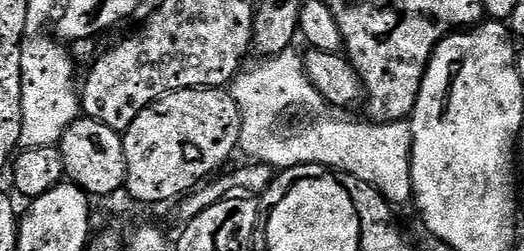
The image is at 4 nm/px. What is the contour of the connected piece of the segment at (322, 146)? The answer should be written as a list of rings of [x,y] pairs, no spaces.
[[[292,49],[260,58],[256,67],[240,70],[230,84],[231,96],[233,101],[237,101],[243,122],[239,138],[242,154],[247,154],[248,160],[264,163],[273,169],[294,169],[314,164],[335,173],[344,171],[357,177],[357,181],[373,185],[373,189],[386,197],[388,203],[410,204],[413,199],[413,133],[410,122],[354,123],[351,119],[315,119],[312,123],[283,128],[283,111],[290,107],[320,106],[321,103],[317,89],[303,67],[303,55],[297,51]]]

